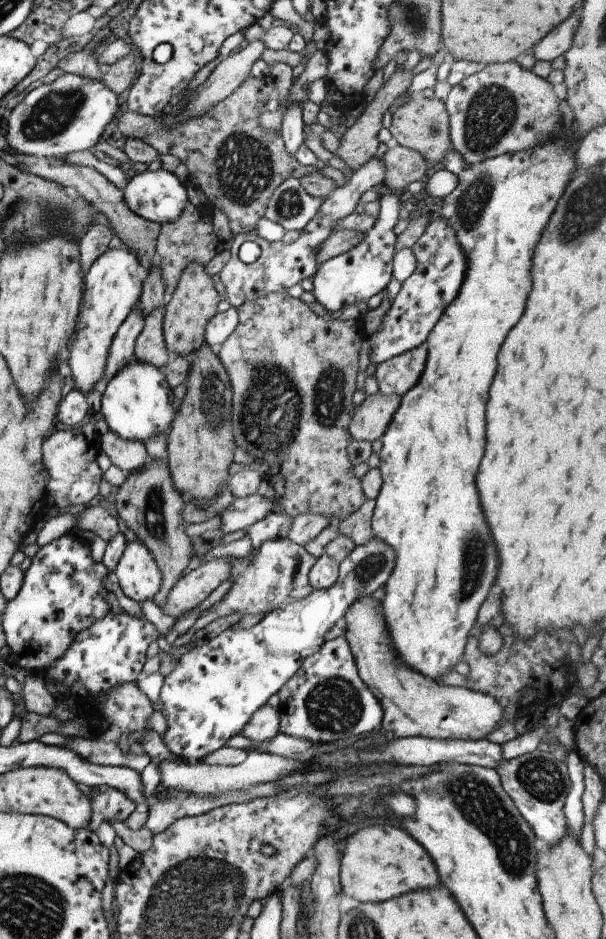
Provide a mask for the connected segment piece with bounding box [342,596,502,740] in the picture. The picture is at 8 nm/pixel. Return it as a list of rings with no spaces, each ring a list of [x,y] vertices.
[[[371,596],[360,598],[345,609],[342,617],[346,624],[343,636],[349,643],[358,675],[381,704],[381,728],[385,732],[393,732],[395,738],[477,740],[495,730],[494,726],[502,717],[502,708],[491,695],[465,687],[435,684],[431,678],[423,678],[419,672],[399,664],[391,650],[391,638],[387,638],[379,601]]]

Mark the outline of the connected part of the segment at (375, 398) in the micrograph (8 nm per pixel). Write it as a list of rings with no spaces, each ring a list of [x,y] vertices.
[[[377,392],[365,395],[359,406],[355,407],[348,424],[348,433],[353,440],[380,440],[391,417],[400,403],[400,396],[382,395]]]

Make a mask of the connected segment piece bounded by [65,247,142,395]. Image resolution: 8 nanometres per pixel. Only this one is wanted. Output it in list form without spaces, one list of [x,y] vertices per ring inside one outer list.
[[[129,247],[105,251],[88,269],[82,280],[82,295],[74,326],[65,348],[65,373],[71,375],[75,390],[84,395],[100,385],[109,345],[115,331],[138,304],[142,280],[137,277],[138,255]]]

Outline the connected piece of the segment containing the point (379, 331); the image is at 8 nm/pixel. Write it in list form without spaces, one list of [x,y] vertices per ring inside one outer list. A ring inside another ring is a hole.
[[[443,218],[430,220],[410,248],[416,258],[415,270],[403,282],[375,332],[368,336],[369,360],[376,366],[426,342],[433,325],[455,298],[466,273],[466,256],[459,248],[455,231]]]

